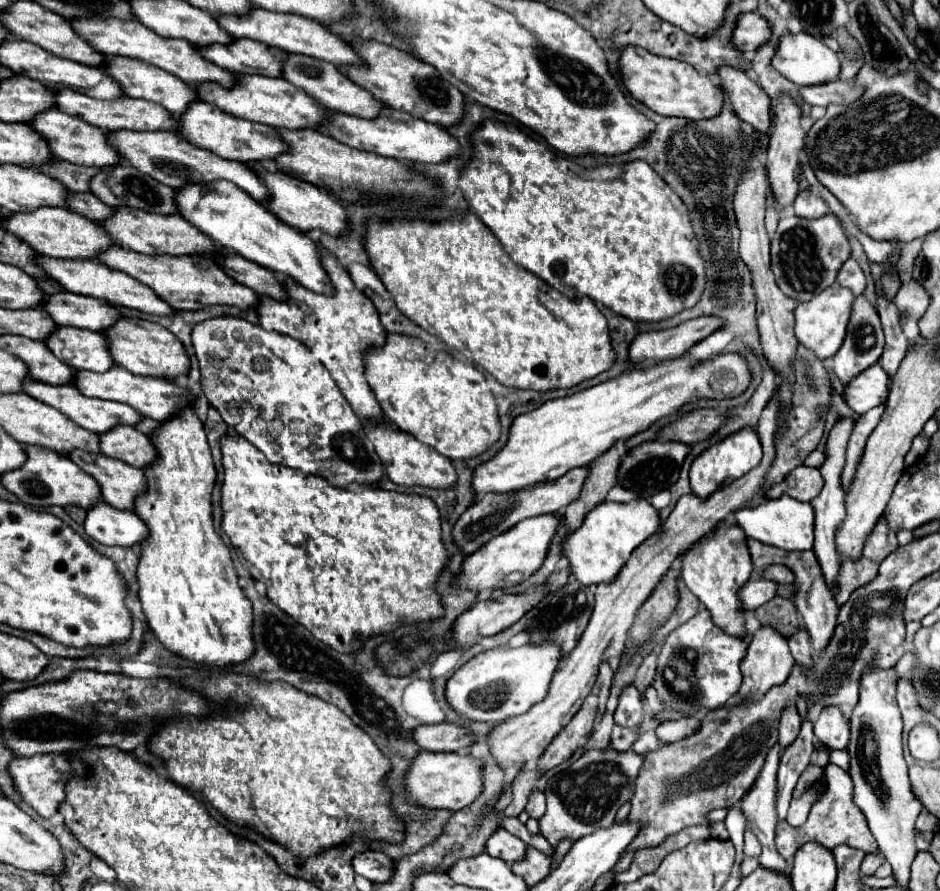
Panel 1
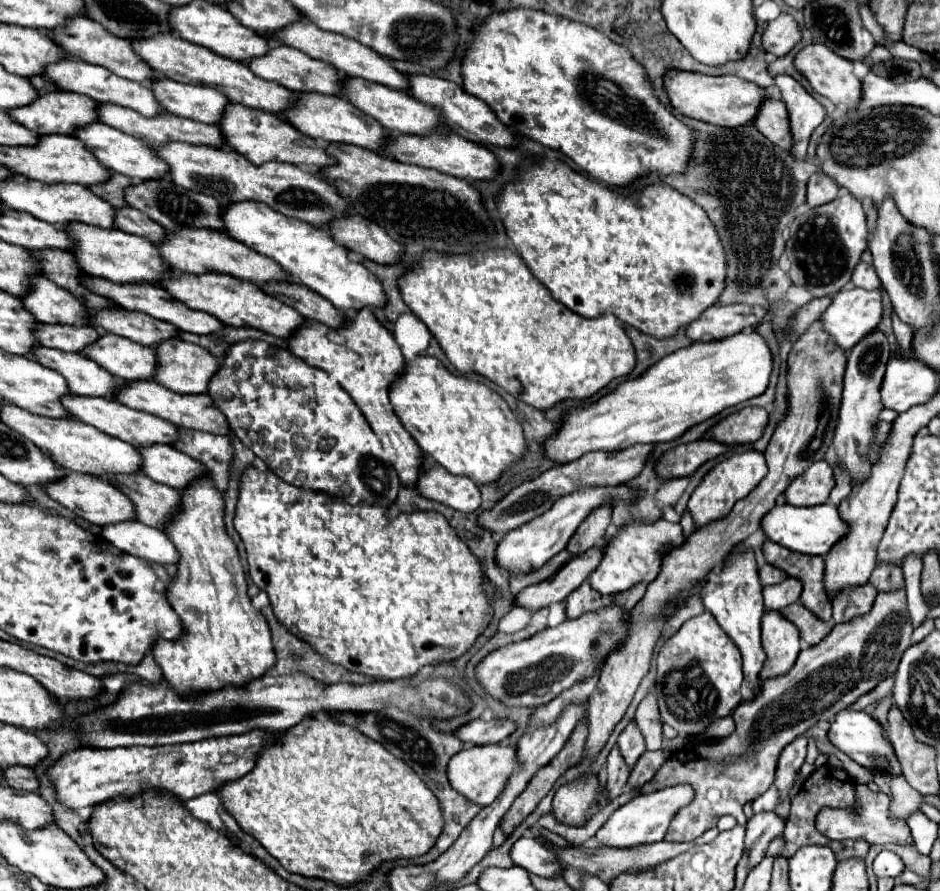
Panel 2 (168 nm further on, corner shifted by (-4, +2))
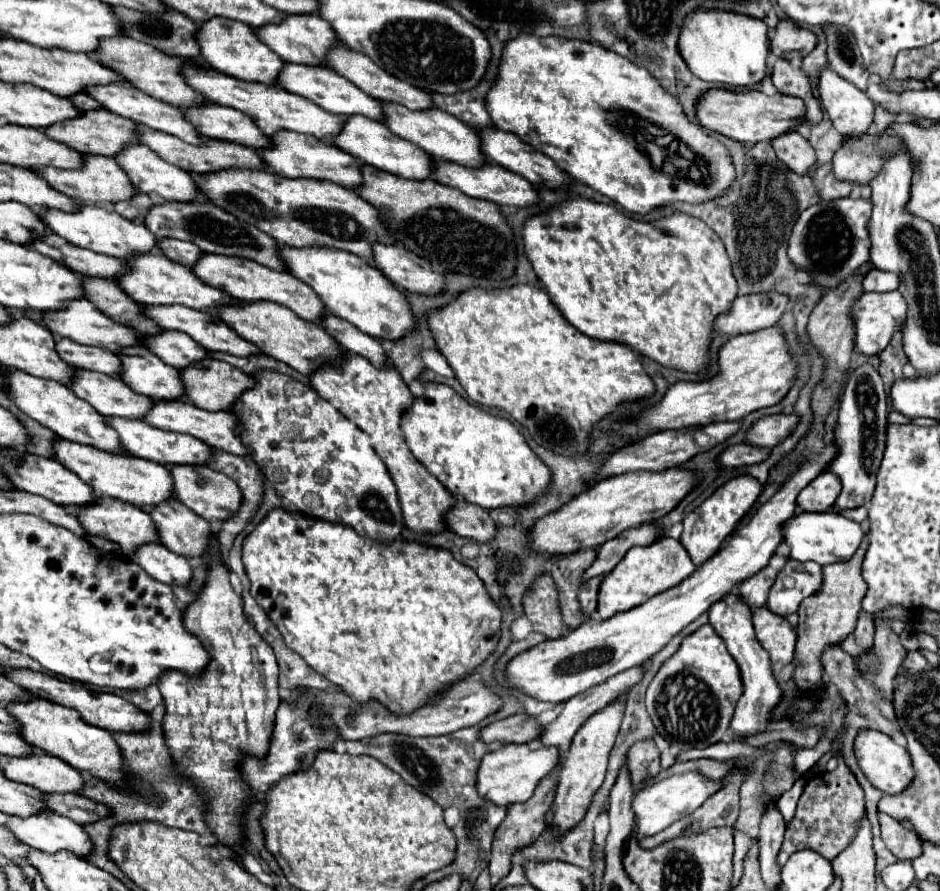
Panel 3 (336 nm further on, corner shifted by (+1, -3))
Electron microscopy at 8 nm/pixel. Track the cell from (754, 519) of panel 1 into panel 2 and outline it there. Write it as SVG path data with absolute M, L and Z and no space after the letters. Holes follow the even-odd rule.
M825 503L825 505L817 505L817 507L793 507L793 505L777 505L773 507L761 521L761 527L765 531L765 535L791 549L797 553L805 553L805 555L825 555L829 553L829 549L839 541L839 537L849 533L849 525L839 517L837 507Z

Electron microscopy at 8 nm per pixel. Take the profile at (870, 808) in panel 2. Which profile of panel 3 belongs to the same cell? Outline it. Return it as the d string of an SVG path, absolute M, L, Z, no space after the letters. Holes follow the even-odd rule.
M878 812L880 820L880 834L886 844L886 848L898 858L898 860L912 860L920 856L920 840L914 832L902 828L894 818L890 818L884 812Z

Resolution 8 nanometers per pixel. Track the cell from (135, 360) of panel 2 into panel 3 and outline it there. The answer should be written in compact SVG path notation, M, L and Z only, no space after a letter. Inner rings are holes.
M128 346L118 352L122 370L120 378L136 394L144 394L152 400L180 400L184 388L178 378L178 370L160 362L144 346Z

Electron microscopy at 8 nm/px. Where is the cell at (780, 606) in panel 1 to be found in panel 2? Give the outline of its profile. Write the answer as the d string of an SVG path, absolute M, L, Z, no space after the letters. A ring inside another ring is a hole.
M787 605L785 609L781 609L781 613L797 625L799 633L801 633L801 645L803 647L811 647L811 645L817 645L829 631L831 631L831 625L827 625L825 621L821 621L815 613L811 613L809 609L805 609L803 605Z

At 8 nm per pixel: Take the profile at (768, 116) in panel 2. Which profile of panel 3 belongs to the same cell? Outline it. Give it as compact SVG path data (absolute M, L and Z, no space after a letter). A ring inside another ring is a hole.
M788 130L774 138L772 148L776 156L796 174L808 174L812 166L816 166L816 152L796 130Z

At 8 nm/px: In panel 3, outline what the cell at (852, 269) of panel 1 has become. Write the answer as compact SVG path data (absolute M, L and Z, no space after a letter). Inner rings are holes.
M872 268L862 280L862 288L864 292L890 292L898 288L898 276Z

